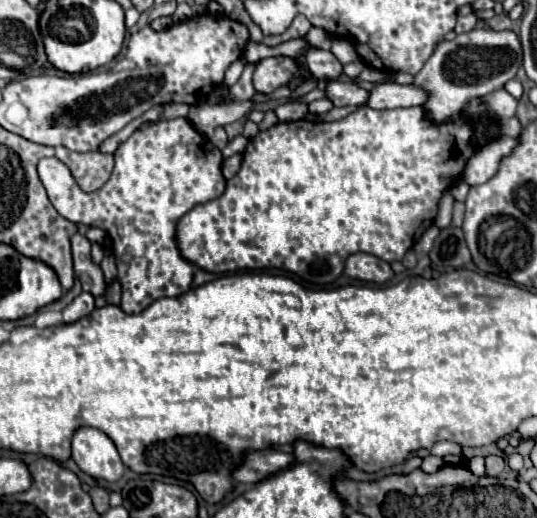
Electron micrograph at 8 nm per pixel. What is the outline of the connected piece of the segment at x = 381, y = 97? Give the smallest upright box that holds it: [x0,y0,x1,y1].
[367,83,425,109]

